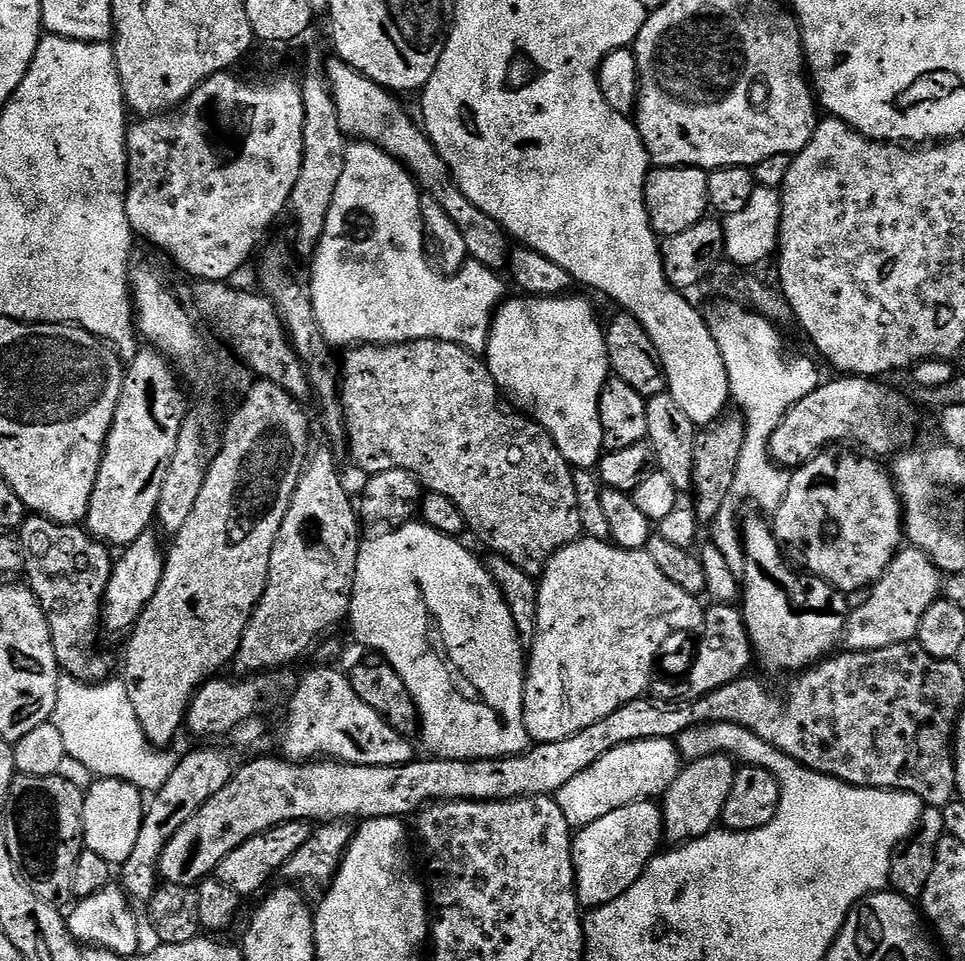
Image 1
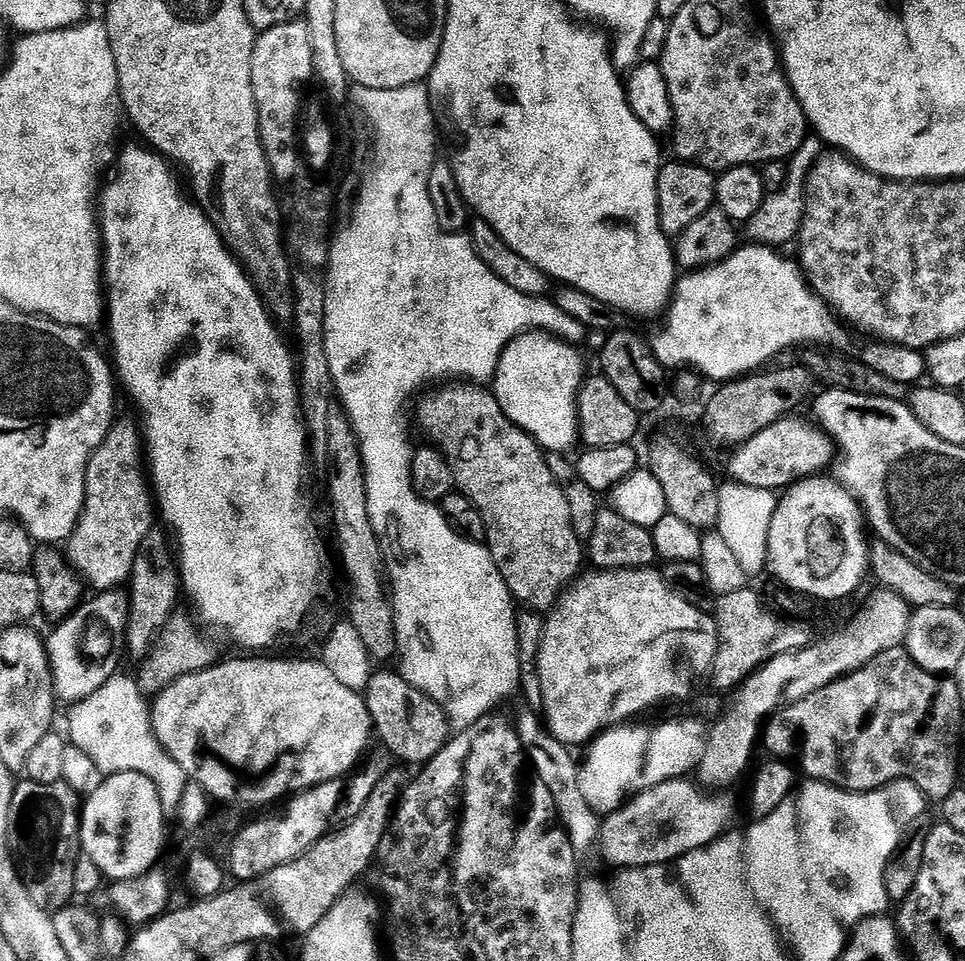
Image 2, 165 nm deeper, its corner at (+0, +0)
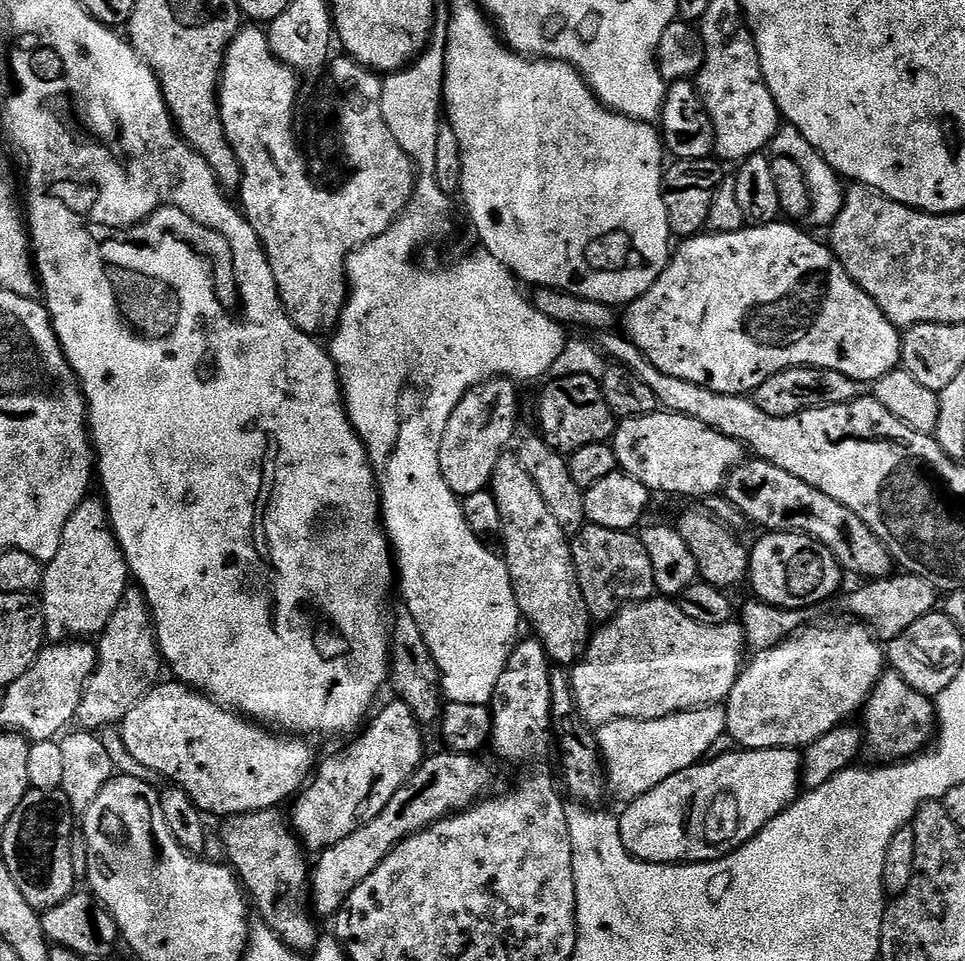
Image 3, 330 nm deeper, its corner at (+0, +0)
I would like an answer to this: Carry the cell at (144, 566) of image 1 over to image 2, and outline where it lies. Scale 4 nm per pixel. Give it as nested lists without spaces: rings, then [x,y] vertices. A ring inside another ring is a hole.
[[[113,590],[102,592],[85,599],[76,611],[63,617],[55,625],[52,637],[47,637],[48,665],[52,668],[52,691],[55,692],[57,701],[71,706],[82,698],[90,698],[94,690],[102,690],[110,677],[117,675],[120,668],[120,652],[125,651],[124,631],[128,628],[128,597],[123,591]]]

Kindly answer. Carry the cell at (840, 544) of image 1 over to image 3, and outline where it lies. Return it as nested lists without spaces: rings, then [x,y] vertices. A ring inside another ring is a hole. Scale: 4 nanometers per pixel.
[[[768,532],[761,536],[756,545],[751,545],[748,558],[748,580],[756,591],[755,599],[779,608],[809,610],[839,590],[842,569],[822,542],[800,532]]]

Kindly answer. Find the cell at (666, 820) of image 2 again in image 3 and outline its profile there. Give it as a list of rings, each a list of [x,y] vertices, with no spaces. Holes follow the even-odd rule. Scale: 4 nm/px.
[[[797,749],[732,751],[736,752],[713,755],[690,766],[631,801],[625,807],[628,809],[618,816],[620,837],[628,853],[647,864],[699,864],[705,860],[721,860],[759,834],[777,814],[796,803],[796,797],[802,792],[802,756]]]

